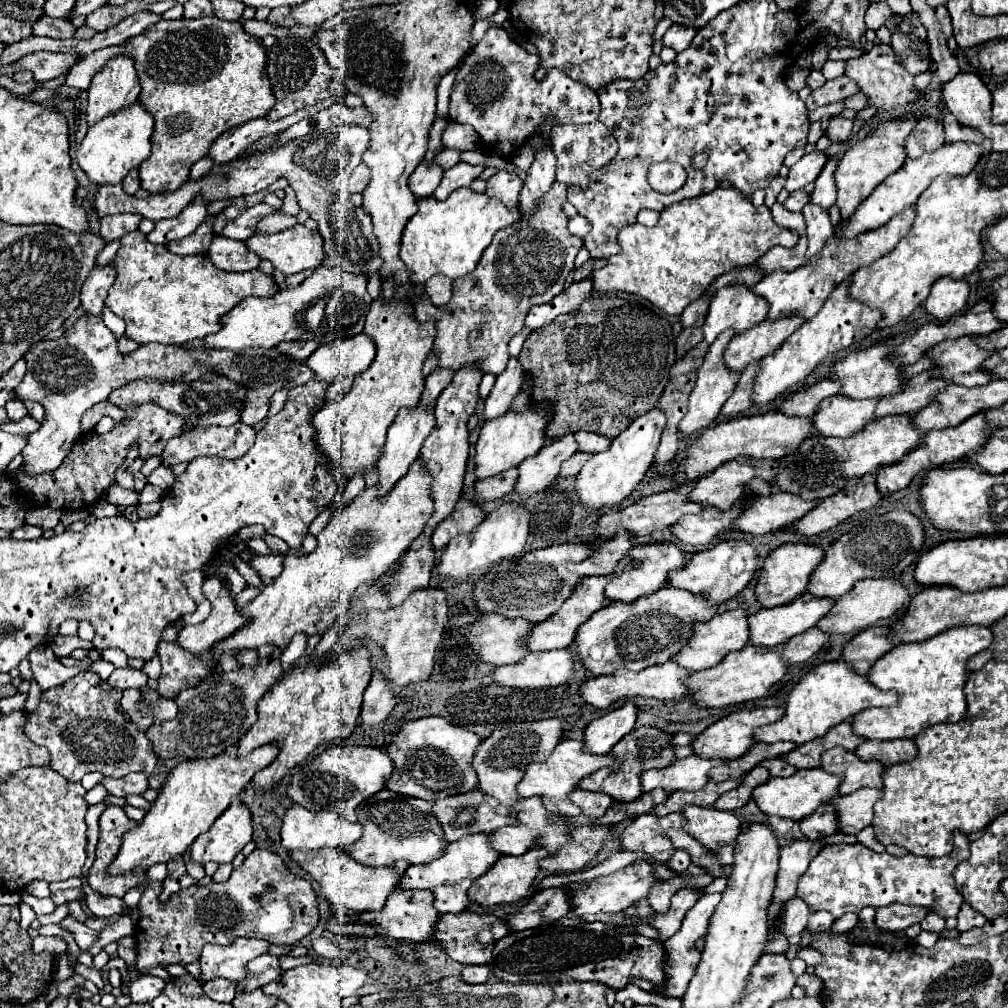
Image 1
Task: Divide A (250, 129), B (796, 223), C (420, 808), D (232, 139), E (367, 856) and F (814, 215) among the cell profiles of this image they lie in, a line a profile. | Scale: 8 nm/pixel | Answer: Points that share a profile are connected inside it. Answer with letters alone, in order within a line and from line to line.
A D
B
C E
F

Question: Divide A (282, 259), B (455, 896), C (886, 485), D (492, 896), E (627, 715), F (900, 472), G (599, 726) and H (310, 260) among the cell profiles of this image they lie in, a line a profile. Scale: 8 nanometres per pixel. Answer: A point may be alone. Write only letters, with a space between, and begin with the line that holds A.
A H
B
C F
D
E G

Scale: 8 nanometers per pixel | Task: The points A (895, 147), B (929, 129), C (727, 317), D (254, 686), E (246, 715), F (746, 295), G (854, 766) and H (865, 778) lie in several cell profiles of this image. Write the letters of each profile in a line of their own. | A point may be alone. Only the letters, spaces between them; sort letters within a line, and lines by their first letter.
A
B
C F
D E
G H

